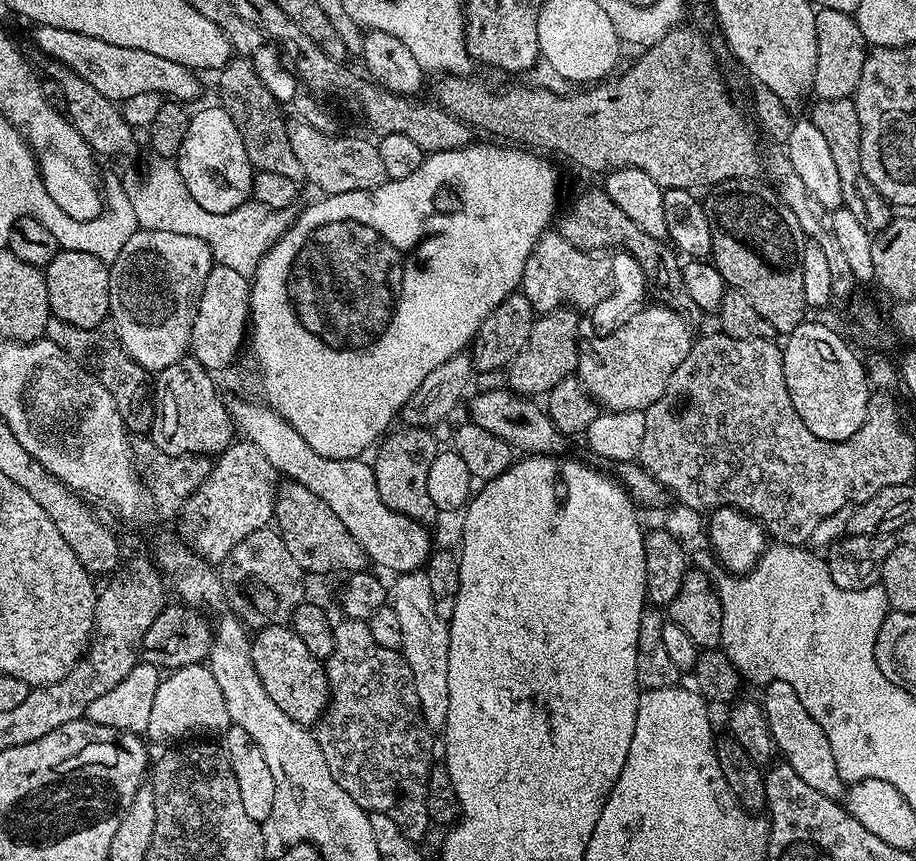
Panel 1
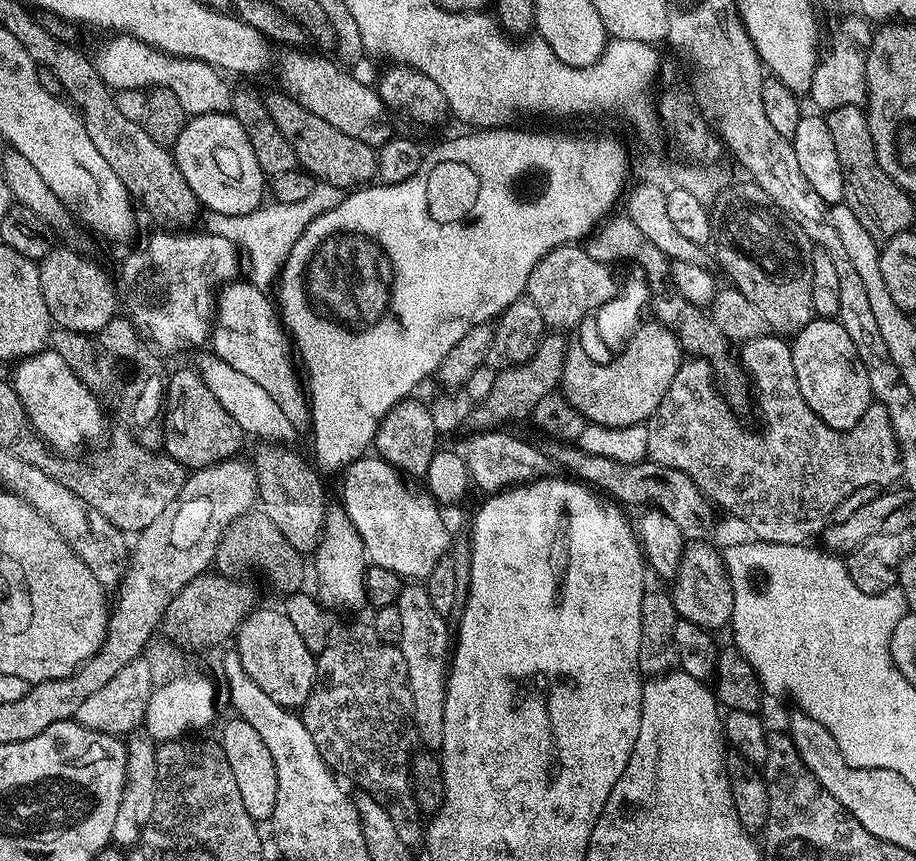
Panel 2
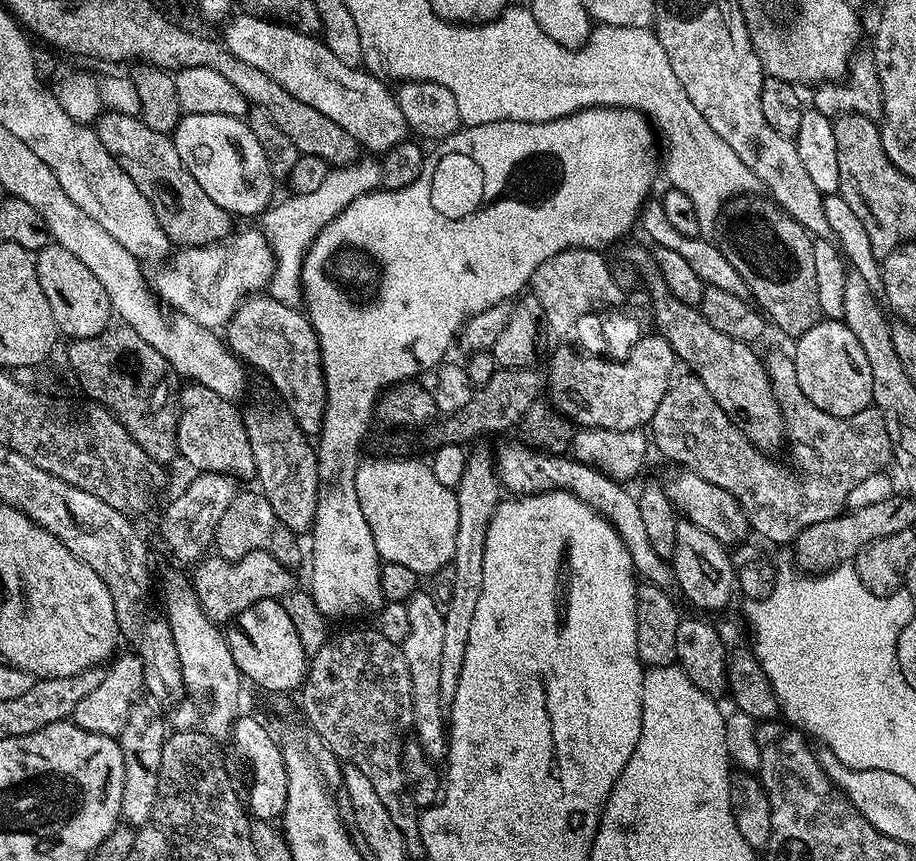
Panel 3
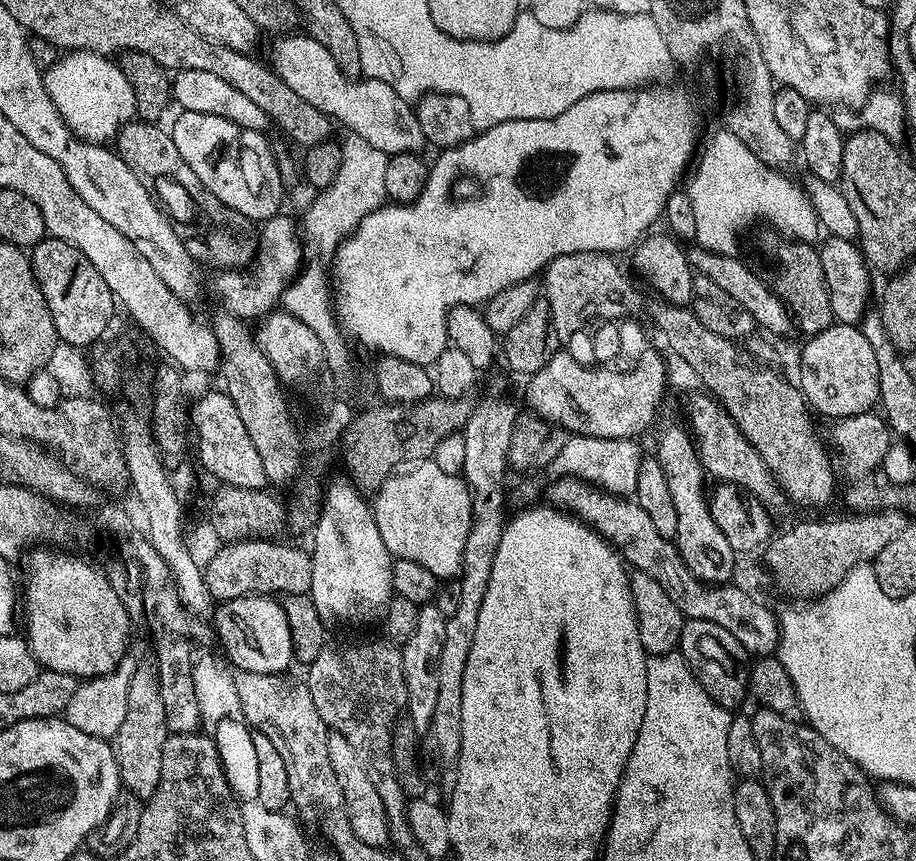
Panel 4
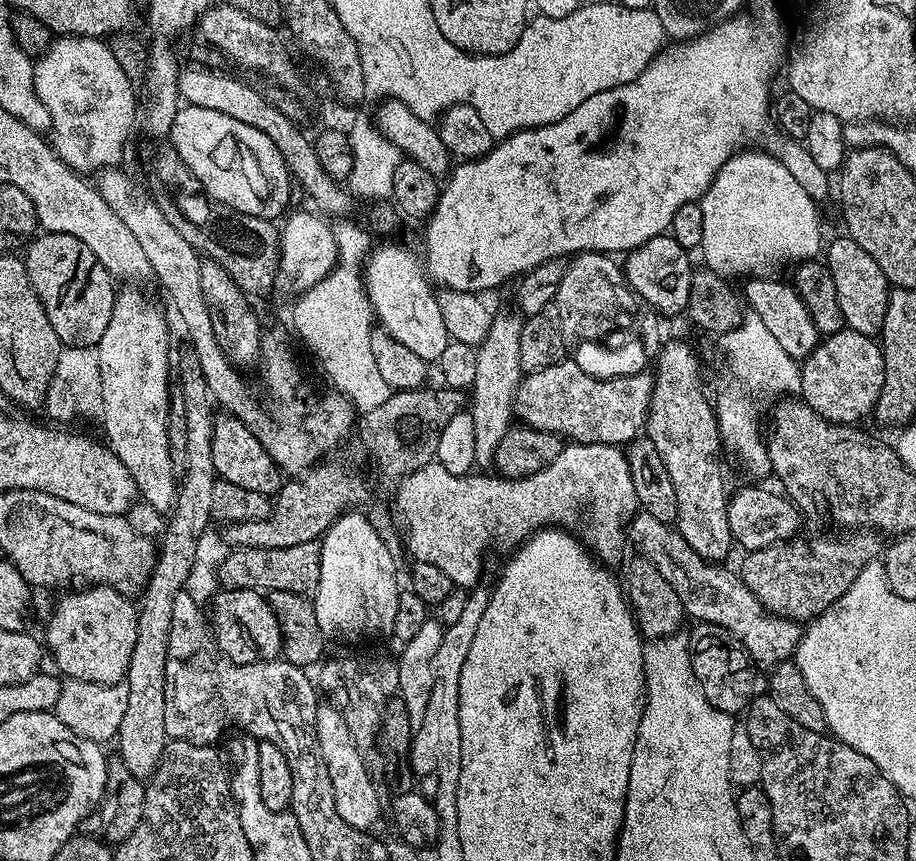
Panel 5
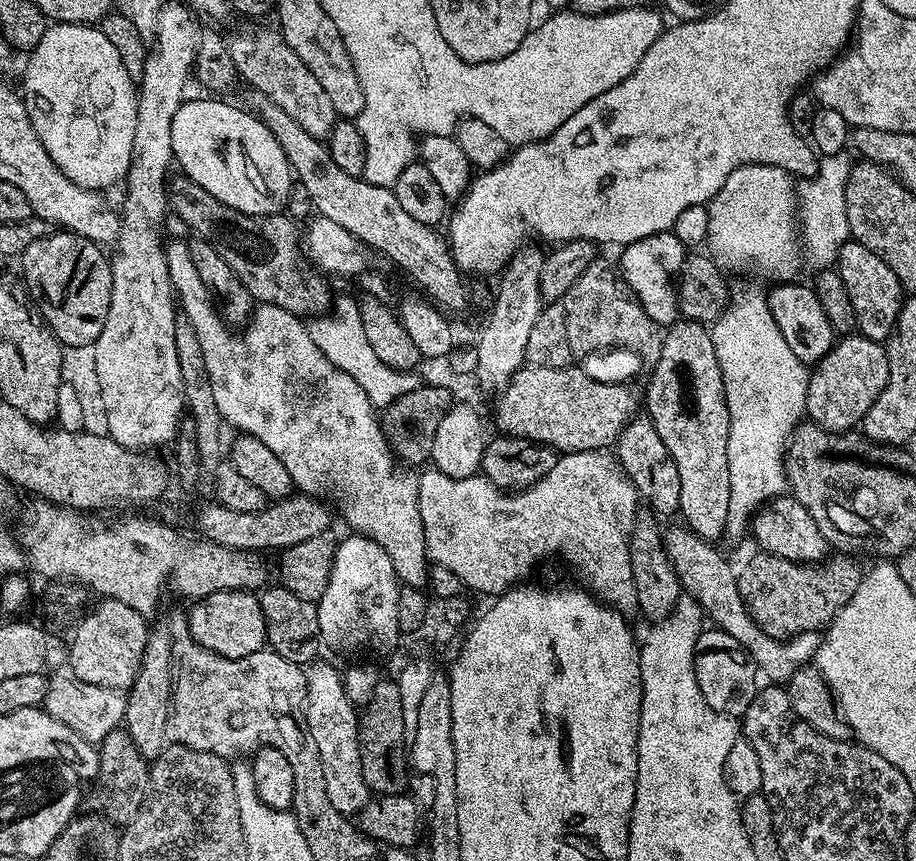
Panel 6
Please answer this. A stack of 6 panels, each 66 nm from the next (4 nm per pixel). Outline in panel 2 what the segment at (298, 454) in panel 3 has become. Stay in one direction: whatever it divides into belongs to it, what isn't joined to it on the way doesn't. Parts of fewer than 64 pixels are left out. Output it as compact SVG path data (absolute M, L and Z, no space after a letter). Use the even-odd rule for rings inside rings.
M260 446L254 459L256 481L260 487L259 507L264 515L282 530L286 542L302 554L315 549L324 535L324 519L330 510L330 503L324 497L324 488L315 476L313 465L303 460L296 452L283 452L280 446Z

